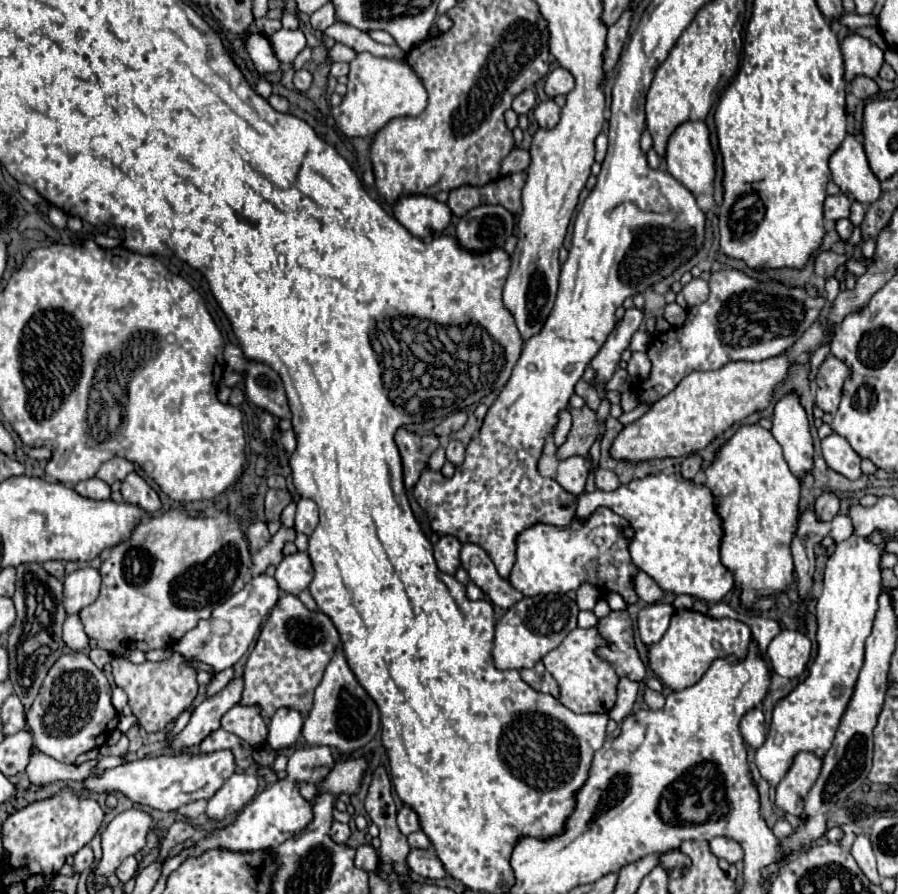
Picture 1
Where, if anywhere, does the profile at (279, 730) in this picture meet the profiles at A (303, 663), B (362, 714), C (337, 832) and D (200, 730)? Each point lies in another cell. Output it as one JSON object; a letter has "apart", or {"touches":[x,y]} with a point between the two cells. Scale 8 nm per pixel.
{"A":{"touches":[288,707]},"B":{"touches":[302,728]},"C":"apart","D":"apart"}

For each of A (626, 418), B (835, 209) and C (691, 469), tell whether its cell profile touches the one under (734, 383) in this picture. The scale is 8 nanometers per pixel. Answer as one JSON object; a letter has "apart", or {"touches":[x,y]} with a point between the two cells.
{"A":{"touches":[638,418]},"B":"apart","C":{"touches":[688,454]}}

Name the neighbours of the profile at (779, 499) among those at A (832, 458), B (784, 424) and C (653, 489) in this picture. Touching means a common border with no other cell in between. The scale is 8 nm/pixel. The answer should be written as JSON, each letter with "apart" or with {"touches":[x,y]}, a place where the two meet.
{"A":"apart","B":{"touches":[783,454]},"C":{"touches":[723,532]}}

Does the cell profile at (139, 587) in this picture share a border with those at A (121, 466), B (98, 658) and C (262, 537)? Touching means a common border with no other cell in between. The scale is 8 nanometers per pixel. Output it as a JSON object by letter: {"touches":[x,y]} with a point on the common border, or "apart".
{"A":"apart","B":{"touches":[106,650]},"C":{"touches":[248,543]}}

